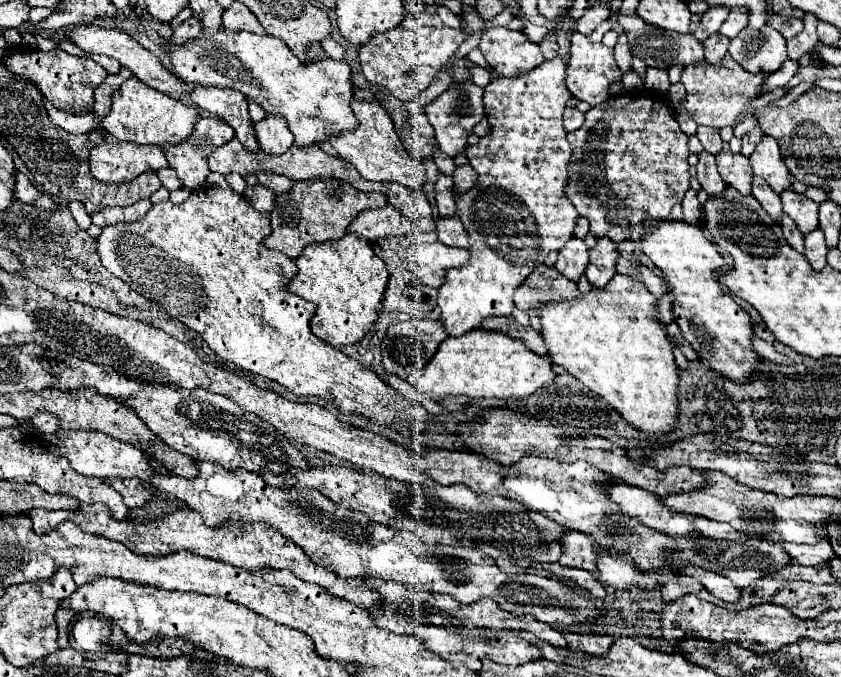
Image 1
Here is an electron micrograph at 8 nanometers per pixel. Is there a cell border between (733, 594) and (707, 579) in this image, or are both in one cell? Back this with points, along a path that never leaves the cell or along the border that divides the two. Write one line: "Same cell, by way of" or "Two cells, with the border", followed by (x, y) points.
Same cell, by way of (721, 587)

